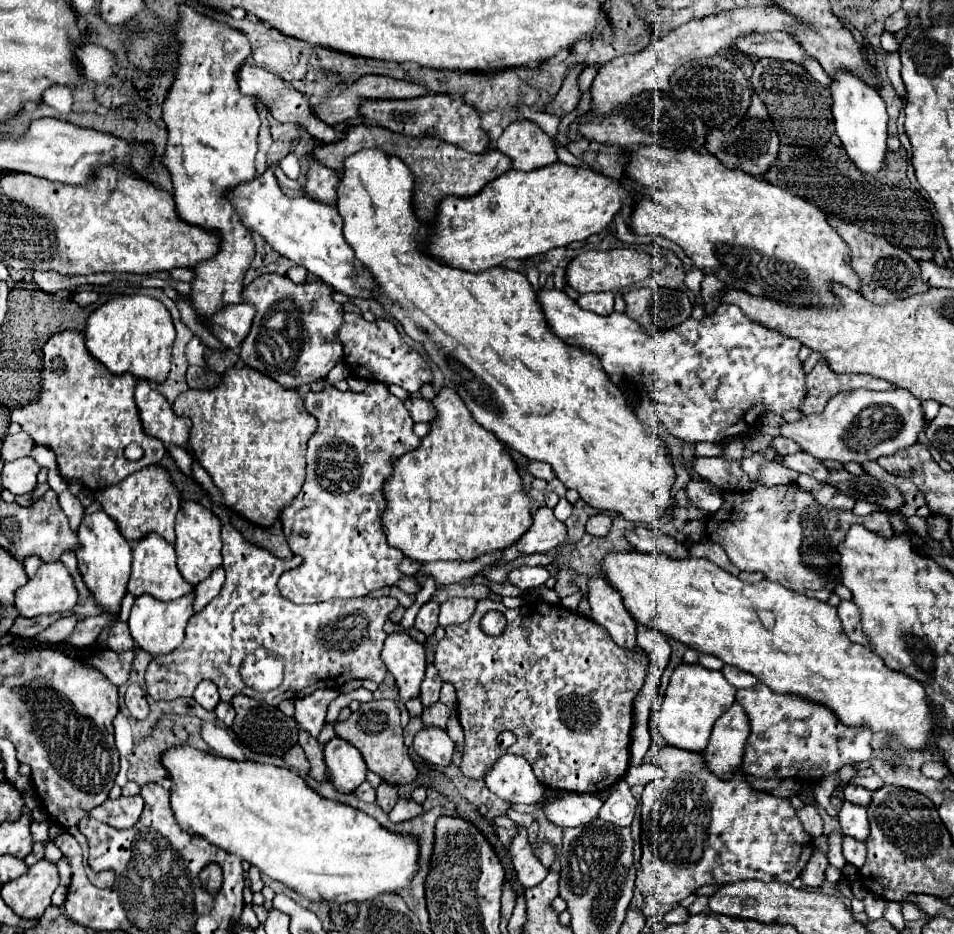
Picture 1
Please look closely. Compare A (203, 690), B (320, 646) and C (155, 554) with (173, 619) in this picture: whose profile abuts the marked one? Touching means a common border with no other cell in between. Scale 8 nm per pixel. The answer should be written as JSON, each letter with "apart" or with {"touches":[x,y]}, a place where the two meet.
{"A":"apart","B":{"touches":[180,643]},"C":{"touches":[162,599]}}

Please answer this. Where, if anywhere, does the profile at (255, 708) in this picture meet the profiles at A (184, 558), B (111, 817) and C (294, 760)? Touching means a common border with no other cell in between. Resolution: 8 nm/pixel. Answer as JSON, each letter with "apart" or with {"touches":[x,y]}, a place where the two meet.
{"A":"apart","B":"apart","C":{"touches":[289,749]}}

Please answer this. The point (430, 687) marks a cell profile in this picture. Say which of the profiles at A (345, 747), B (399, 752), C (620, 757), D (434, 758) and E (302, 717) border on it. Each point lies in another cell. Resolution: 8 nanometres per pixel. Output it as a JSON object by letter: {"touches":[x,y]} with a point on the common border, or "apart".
{"A":"apart","B":"apart","C":{"touches":[437,670]},"D":"apart","E":"apart"}

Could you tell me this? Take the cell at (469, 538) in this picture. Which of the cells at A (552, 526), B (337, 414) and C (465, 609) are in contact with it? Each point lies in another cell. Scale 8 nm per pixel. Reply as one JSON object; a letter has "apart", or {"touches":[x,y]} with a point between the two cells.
{"A":{"touches":[527,528]},"B":{"touches":[386,501]},"C":"apart"}

